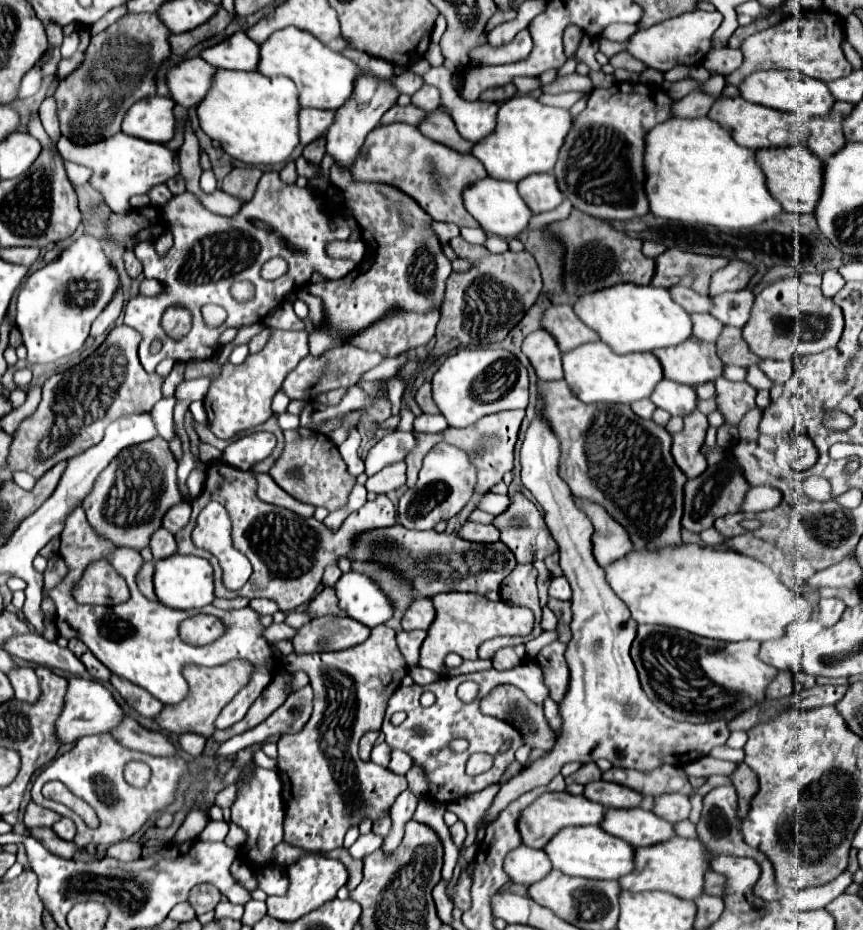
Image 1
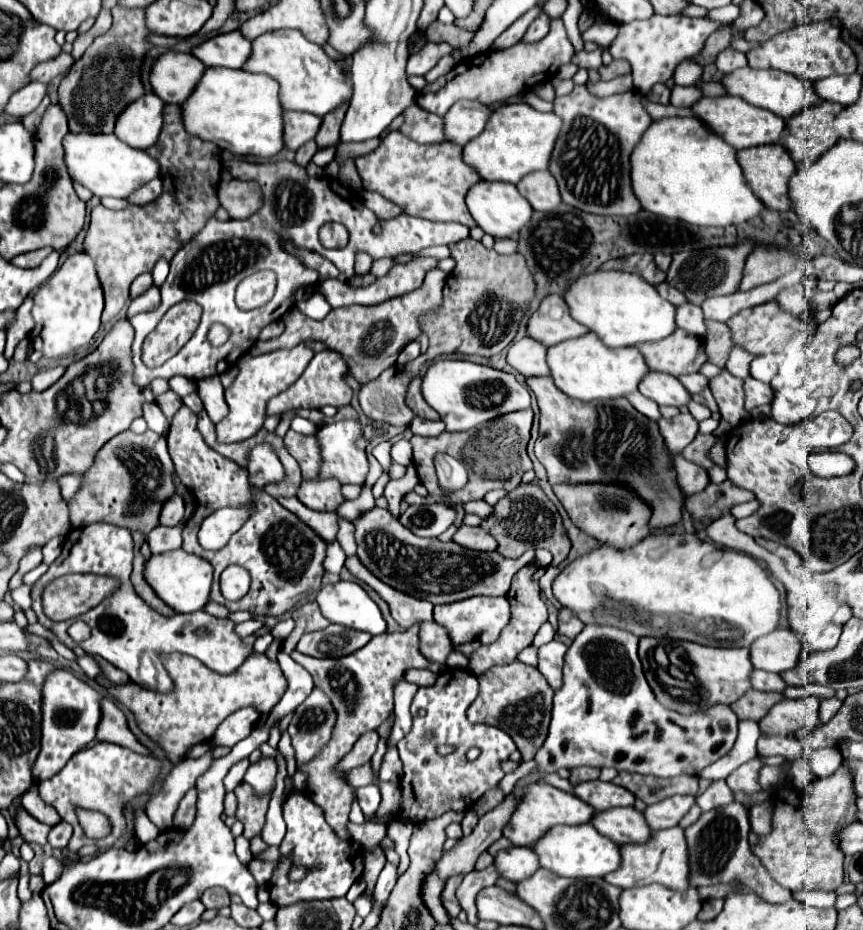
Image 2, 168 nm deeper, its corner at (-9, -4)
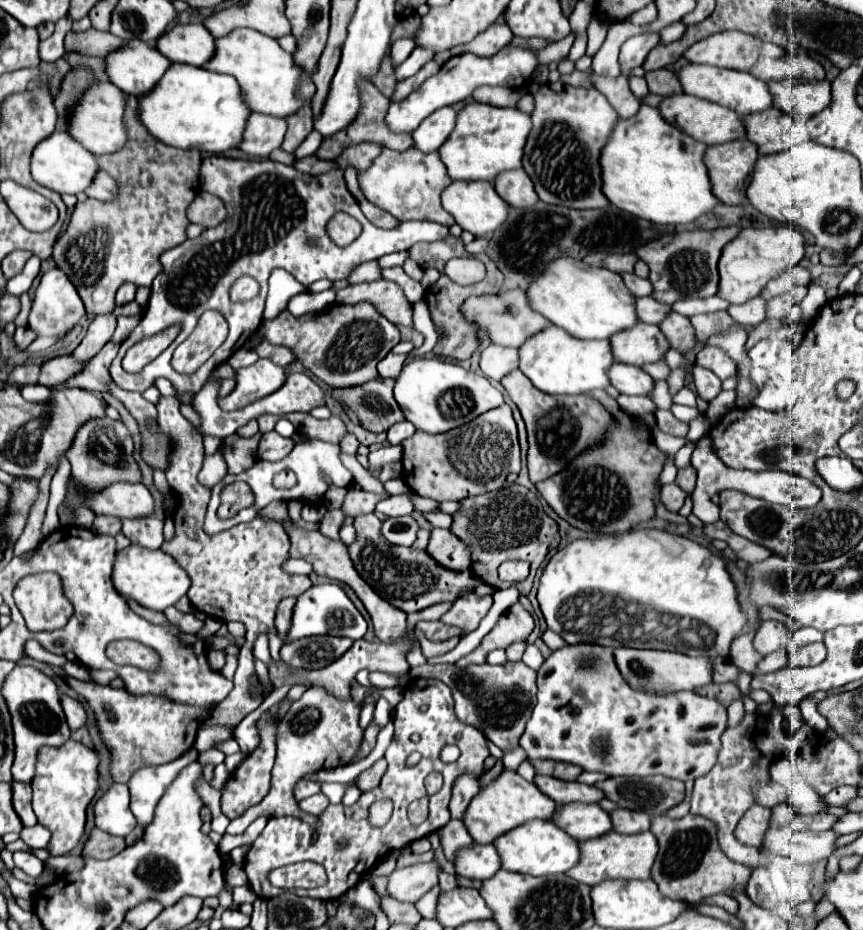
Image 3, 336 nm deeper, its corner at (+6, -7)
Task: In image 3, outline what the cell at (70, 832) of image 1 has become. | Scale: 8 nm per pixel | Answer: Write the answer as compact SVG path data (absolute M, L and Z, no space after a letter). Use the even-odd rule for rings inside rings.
M37 823L35 827L25 827L25 829L21 831L21 839L23 839L29 847L33 847L33 849L43 849L43 847L49 845L51 833L49 833L49 829L45 829L43 825Z

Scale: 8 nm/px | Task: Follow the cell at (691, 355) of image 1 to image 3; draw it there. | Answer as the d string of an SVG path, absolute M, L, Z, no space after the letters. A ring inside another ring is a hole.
M645 323L629 331L625 329L625 333L617 333L617 337L611 337L611 345L615 361L635 367L665 361L665 353L671 349L661 329Z

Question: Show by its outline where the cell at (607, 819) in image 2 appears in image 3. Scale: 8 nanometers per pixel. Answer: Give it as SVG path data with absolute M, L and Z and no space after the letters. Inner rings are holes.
M563 805L557 809L553 821L577 841L589 841L613 831L611 815L599 805Z

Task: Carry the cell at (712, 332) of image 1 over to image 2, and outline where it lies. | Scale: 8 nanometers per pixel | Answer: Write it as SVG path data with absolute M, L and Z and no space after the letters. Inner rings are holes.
M680 304L680 306L676 306L676 324L678 324L678 328L682 328L688 334L698 336L698 338L702 338L704 332L706 332L702 308L696 306L696 304Z

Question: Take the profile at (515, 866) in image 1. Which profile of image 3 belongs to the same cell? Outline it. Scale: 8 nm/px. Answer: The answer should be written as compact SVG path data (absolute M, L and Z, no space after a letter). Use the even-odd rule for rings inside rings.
M475 843L469 849L461 849L461 853L457 853L455 869L461 877L485 881L501 869L501 857L493 845Z

